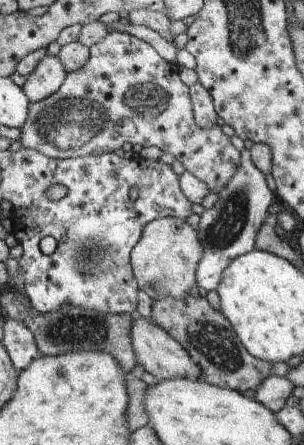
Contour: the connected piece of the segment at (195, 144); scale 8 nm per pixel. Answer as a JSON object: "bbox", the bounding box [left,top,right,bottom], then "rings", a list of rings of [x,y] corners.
{"bbox":[18,29,240,193],"rings":[[[110,29],[109,33],[104,37],[104,40],[100,40],[98,44],[89,47],[88,62],[86,62],[82,68],[67,73],[66,80],[56,94],[52,94],[48,99],[38,102],[29,102],[28,118],[26,118],[26,122],[24,122],[22,128],[20,128],[21,135],[18,141],[21,142],[22,148],[41,151],[53,159],[80,158],[83,155],[100,155],[102,152],[124,150],[124,146],[128,146],[128,142],[133,145],[136,144],[136,146],[142,146],[142,148],[154,146],[160,148],[164,153],[170,152],[172,156],[175,156],[178,162],[182,162],[186,171],[194,174],[196,178],[200,178],[200,180],[210,188],[210,193],[219,193],[225,189],[226,184],[230,182],[232,176],[234,176],[238,168],[240,168],[240,152],[232,145],[230,137],[222,132],[220,125],[216,124],[213,127],[204,129],[196,124],[194,104],[190,104],[190,95],[191,94],[188,94],[188,86],[176,76],[174,68],[172,68],[168,62],[164,62],[164,60],[160,58],[160,54],[158,54],[150,44],[146,44],[145,41],[142,42],[136,35]]]}

